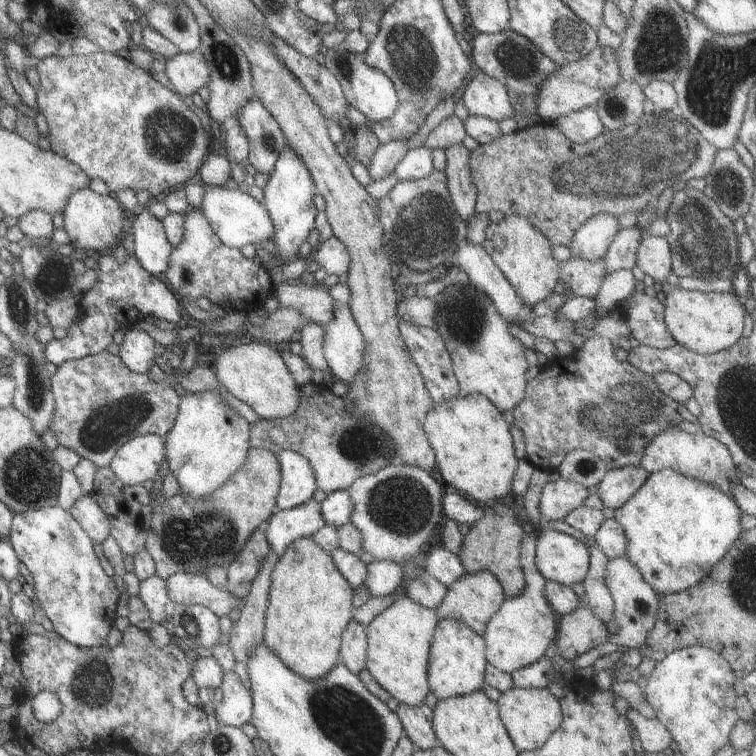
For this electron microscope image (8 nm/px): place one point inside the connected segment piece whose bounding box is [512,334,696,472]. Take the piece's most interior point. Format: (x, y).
(590, 400)

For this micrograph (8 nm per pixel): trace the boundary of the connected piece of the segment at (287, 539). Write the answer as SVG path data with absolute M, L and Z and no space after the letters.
M309 498L306 502L291 509L275 510L261 526L269 550L279 558L289 544L307 538L315 530L322 528L323 520L319 514L319 502Z

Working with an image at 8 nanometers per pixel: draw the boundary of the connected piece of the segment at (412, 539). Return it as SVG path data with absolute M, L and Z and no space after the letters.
M399 464L379 468L351 482L345 490L353 504L347 522L359 530L361 550L375 561L404 564L413 560L419 552L427 549L431 530L444 520L441 496L445 489L434 473Z

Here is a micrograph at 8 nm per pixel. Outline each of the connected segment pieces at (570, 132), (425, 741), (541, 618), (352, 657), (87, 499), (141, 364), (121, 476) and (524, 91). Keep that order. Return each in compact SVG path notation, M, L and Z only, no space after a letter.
M594 106L555 118L552 124L573 143L588 142L604 132L603 124L599 122Z
M423 702L419 706L405 706L398 704L395 716L402 727L402 735L411 740L414 750L429 750L433 747L435 734L433 734L431 720L432 711Z
M532 529L527 532L523 530L518 564L526 581L525 588L521 590L521 594L506 598L499 610L493 612L489 621L485 622L485 628L481 632L486 664L509 674L542 658L547 646L554 642L556 636L557 618L543 596L546 581L533 566L535 540L536 535Z
M349 620L340 638L337 664L343 664L351 674L357 675L363 668L366 654L366 626Z
M88 494L80 495L68 510L93 544L101 544L108 536L108 519Z
M129 328L124 333L123 342L118 346L121 364L135 374L146 374L154 364L154 341L141 330Z
M135 436L117 448L108 468L123 486L142 484L156 476L164 454L164 440L159 436Z
M509 28L495 34L478 33L469 40L471 46L471 63L474 70L495 78L505 88L510 106L515 111L525 114L536 114L535 94L549 74L553 74L557 66L545 58L529 40L512 32Z

